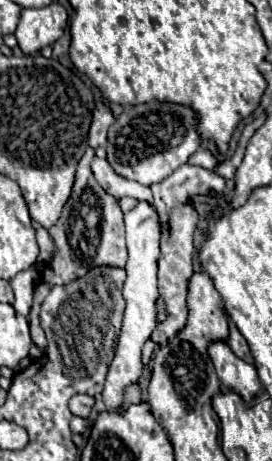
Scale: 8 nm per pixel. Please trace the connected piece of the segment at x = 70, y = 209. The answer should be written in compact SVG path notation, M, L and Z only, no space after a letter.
M88 147L84 157L78 161L76 171L76 183L72 197L64 205L62 217L54 227L50 227L50 235L56 243L56 253L50 263L50 269L42 275L36 291L34 291L34 311L38 311L44 297L50 293L54 285L66 285L78 277L82 277L86 271L98 265L110 265L110 267L124 267L128 259L126 243L124 243L124 221L122 211L118 207L118 199L108 195L92 177L92 163L94 149Z

